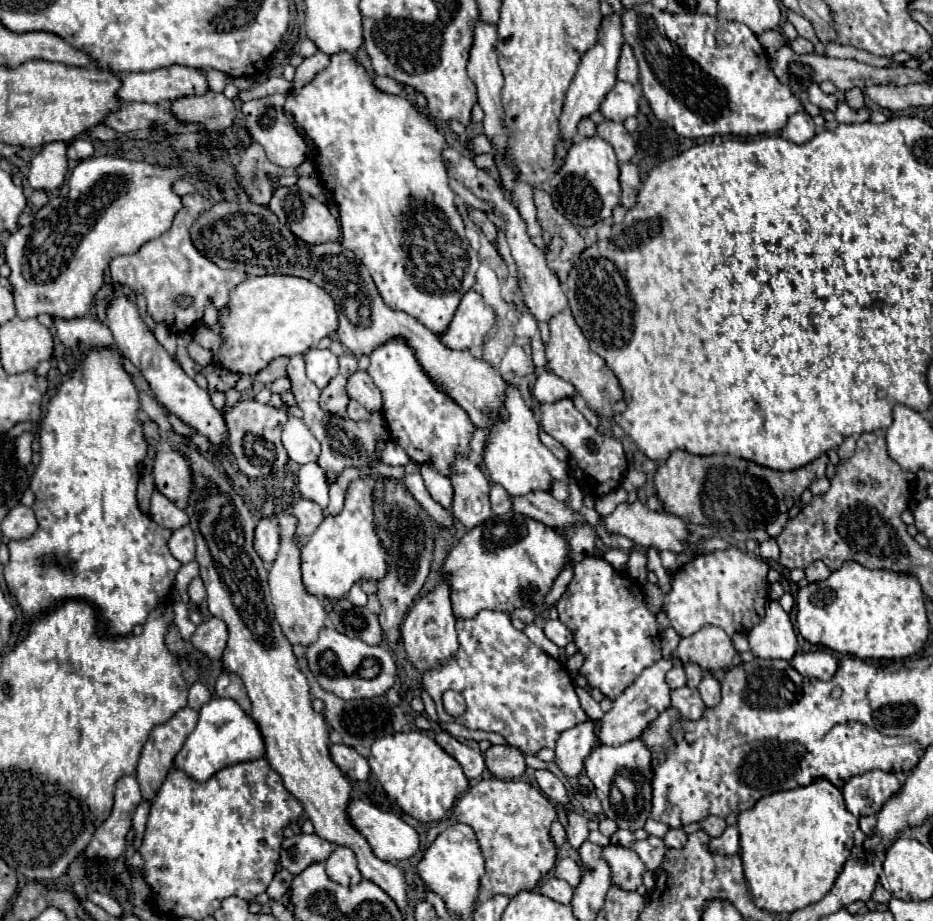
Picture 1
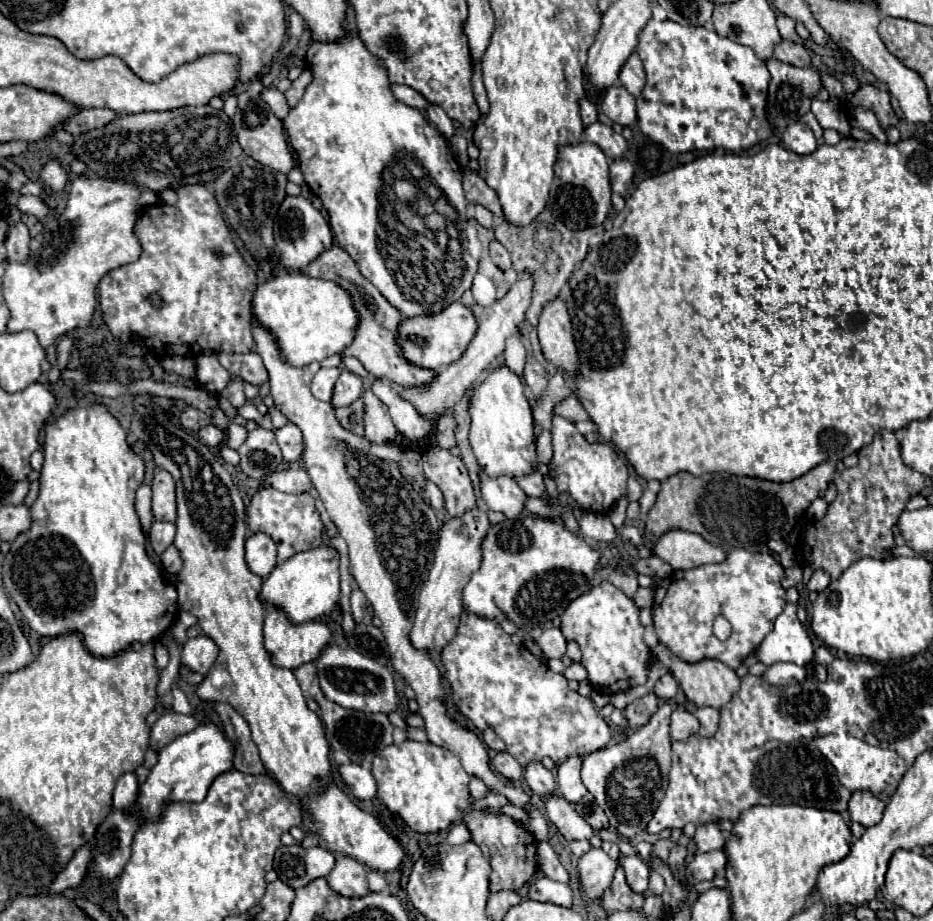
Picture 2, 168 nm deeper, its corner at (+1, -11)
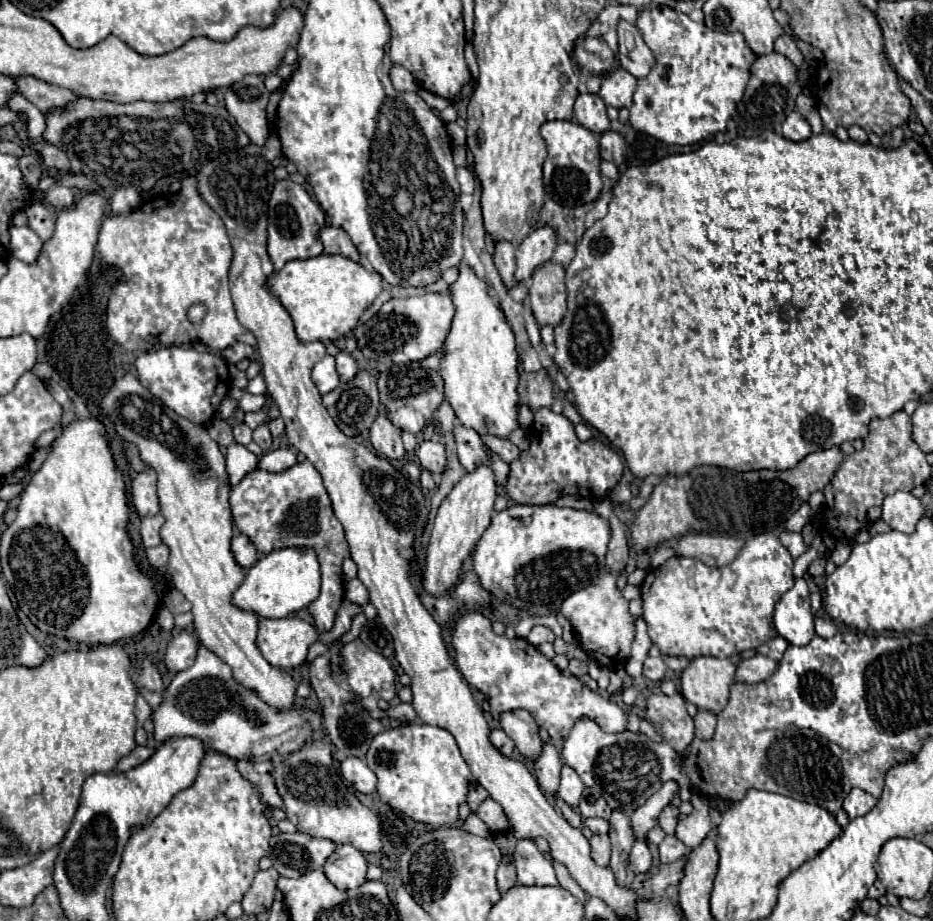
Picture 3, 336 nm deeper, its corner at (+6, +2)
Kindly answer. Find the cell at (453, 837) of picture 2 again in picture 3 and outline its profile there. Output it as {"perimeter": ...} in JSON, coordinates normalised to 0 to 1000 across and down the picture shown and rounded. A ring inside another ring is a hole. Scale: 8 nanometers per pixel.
{"perimeter":[[[504,883],[502,885],[502,889],[499,891],[495,891],[495,896],[493,896],[497,902],[502,902],[502,904],[506,904],[506,907],[514,907],[514,909],[523,909],[525,904],[523,904],[523,900],[521,900],[521,896],[508,885],[508,883]]]}

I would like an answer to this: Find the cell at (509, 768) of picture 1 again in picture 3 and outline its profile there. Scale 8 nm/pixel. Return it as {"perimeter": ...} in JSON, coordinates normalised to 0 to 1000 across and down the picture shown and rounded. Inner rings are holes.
{"perimeter":[[[529,792],[529,794],[525,796],[525,805],[527,805],[527,809],[529,809],[538,820],[542,820],[542,822],[549,820],[549,815],[551,815],[551,805],[549,805],[538,792]]]}

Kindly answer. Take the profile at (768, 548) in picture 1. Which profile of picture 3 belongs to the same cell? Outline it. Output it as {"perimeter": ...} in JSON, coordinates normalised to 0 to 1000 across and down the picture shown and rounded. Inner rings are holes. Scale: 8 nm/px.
{"perimeter":[[[838,577],[834,585],[836,585],[836,588],[842,594],[851,608],[864,598],[859,579],[842,579],[842,577]]]}

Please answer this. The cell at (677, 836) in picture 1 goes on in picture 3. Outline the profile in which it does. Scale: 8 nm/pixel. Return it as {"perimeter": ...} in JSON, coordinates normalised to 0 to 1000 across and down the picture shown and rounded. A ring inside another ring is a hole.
{"perimeter":[[[720,907],[712,909],[712,913],[707,915],[707,935],[710,935],[710,937],[718,937],[718,935],[722,935],[722,933],[729,933],[729,931],[733,931],[735,926],[737,926],[735,917],[733,917],[729,911],[720,909]]]}

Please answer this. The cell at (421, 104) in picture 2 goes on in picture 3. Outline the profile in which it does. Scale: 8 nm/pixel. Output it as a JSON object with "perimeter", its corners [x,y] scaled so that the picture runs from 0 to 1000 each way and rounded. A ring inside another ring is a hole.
{"perimeter":[[[422,71],[418,75],[418,86],[420,86],[420,92],[424,99],[448,99],[448,92],[446,92],[444,84],[439,81],[439,77],[435,77],[429,71]]]}

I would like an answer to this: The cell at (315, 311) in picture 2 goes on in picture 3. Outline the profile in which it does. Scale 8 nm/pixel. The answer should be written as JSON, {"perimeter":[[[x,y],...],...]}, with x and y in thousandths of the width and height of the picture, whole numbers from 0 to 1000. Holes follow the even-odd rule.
{"perimeter":[[[341,277],[326,283],[309,283],[285,303],[285,309],[311,340],[319,370],[334,372],[373,364],[388,338],[405,322],[407,299],[364,277]]]}

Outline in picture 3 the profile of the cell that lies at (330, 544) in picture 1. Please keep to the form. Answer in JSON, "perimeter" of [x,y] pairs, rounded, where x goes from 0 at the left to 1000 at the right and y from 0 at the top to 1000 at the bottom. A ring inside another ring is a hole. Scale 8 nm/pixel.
{"perimeter":[[[302,594],[277,607],[264,622],[262,633],[251,642],[249,653],[257,661],[272,663],[279,670],[300,672],[330,659],[343,644],[341,603],[332,594]]]}

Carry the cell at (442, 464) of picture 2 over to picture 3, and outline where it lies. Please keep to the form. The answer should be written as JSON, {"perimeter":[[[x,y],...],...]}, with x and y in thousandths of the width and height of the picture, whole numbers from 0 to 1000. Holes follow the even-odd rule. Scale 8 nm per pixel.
{"perimeter":[[[452,479],[448,483],[448,498],[452,509],[459,509],[465,518],[478,511],[478,488],[467,479]]]}

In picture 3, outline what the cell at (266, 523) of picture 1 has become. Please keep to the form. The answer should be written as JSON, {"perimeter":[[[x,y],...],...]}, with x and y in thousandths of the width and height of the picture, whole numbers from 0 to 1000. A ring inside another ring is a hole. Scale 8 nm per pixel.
{"perimeter":[[[257,579],[249,585],[249,600],[262,618],[268,618],[277,609],[277,598],[274,598],[272,590],[262,579]]]}

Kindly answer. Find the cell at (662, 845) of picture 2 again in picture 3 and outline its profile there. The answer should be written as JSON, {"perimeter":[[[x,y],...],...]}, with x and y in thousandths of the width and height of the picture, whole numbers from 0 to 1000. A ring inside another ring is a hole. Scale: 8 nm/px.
{"perimeter":[[[716,874],[716,876],[707,883],[707,887],[705,887],[705,898],[707,898],[714,907],[722,907],[725,896],[727,896],[727,878]]]}

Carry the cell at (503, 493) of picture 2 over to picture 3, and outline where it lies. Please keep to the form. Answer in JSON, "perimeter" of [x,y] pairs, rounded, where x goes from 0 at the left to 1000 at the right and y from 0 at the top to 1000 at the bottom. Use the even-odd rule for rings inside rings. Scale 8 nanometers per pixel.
{"perimeter":[[[491,461],[487,464],[487,477],[489,477],[489,488],[491,488],[491,498],[499,507],[499,511],[508,511],[514,505],[525,507],[527,490],[510,468],[504,468]]]}

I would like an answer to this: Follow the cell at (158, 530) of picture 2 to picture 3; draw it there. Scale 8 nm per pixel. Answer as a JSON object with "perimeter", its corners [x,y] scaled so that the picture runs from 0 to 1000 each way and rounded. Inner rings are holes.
{"perimeter":[[[171,557],[165,559],[165,561],[152,561],[150,581],[152,581],[154,594],[167,594],[167,592],[174,590],[174,585],[171,585],[174,568],[176,568],[176,561]]]}

